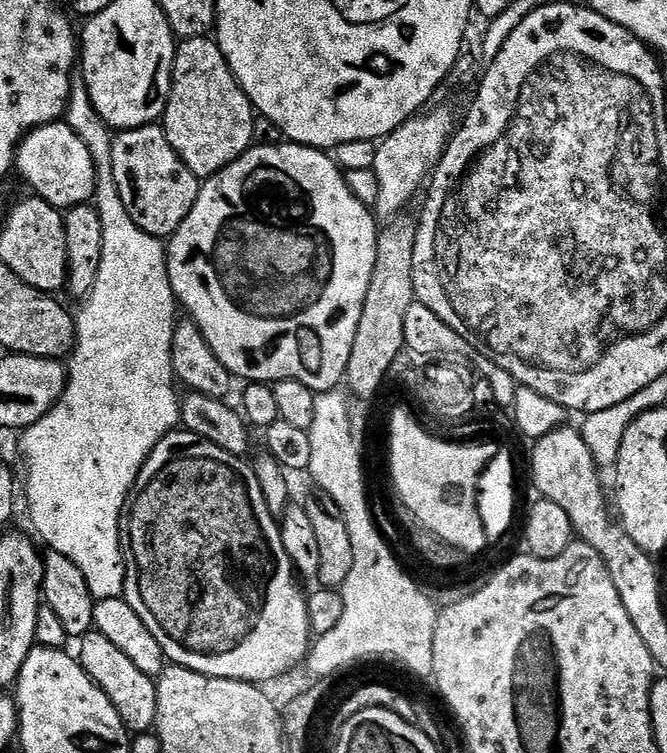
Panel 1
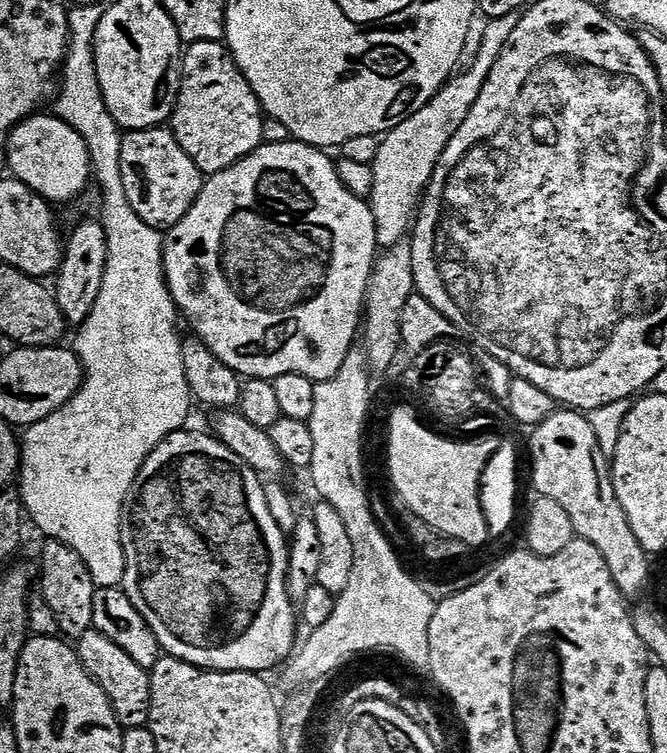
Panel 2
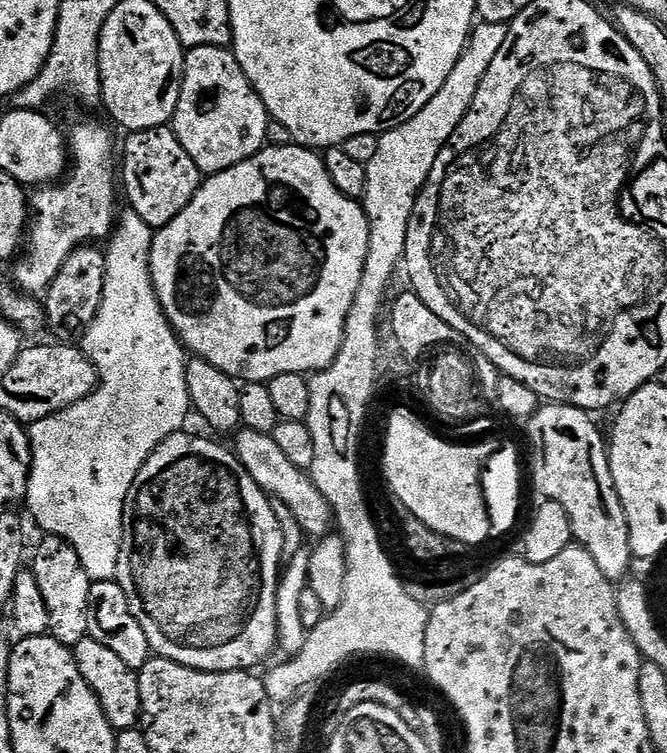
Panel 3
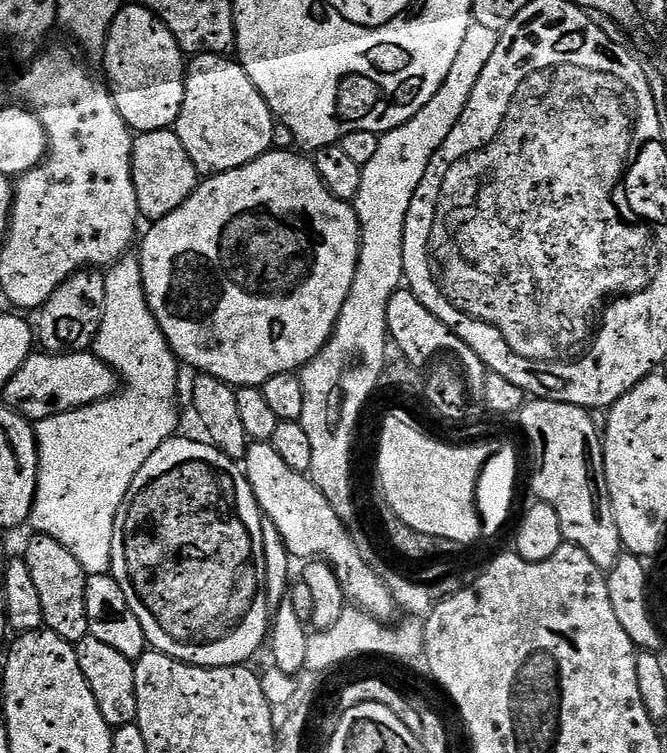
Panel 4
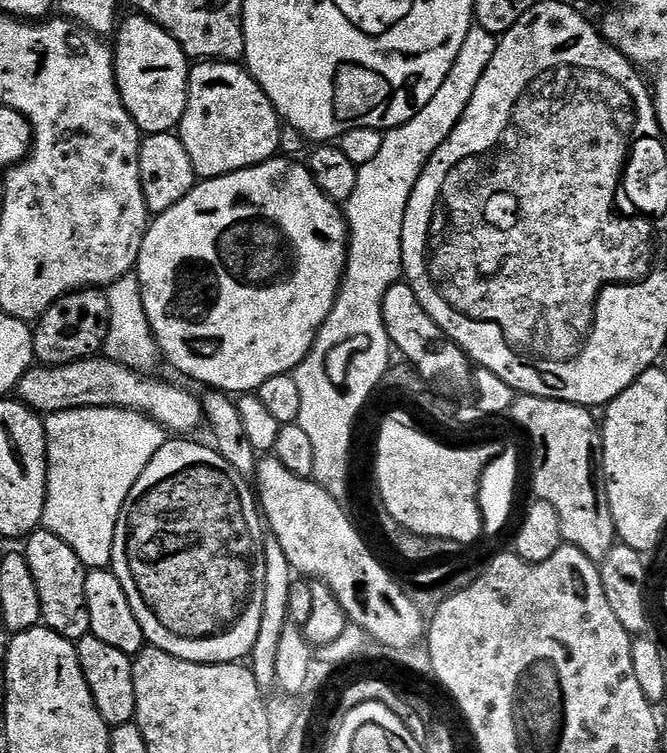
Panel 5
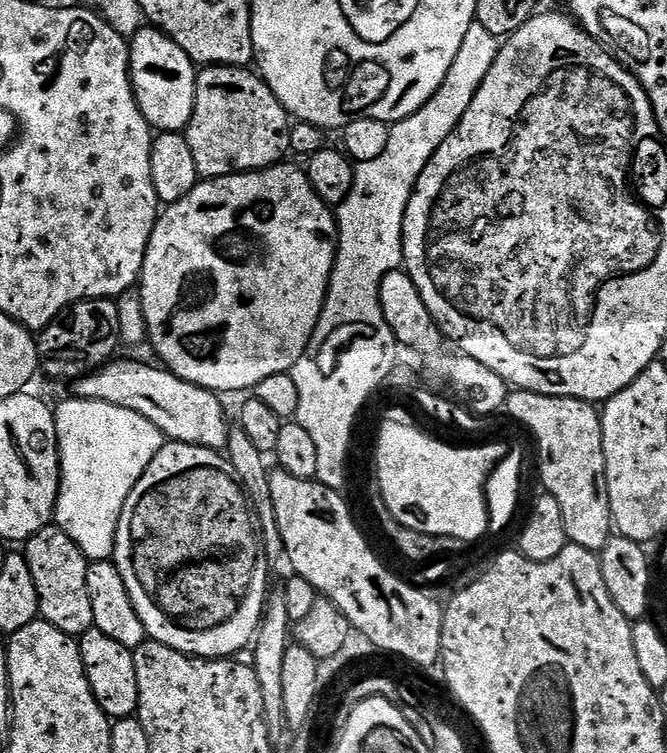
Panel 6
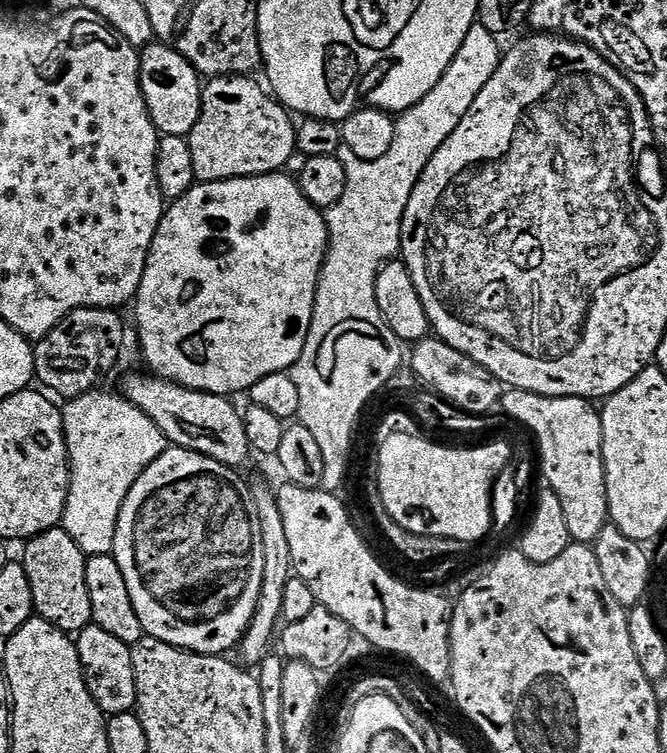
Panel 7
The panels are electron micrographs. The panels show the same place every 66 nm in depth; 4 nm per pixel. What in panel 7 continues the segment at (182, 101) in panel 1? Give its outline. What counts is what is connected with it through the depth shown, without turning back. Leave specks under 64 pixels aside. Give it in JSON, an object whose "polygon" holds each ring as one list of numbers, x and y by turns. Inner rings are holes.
{"polygon":[[217,76,209,79,207,83,203,85,202,95,200,97,200,117,194,126,194,130,186,137,188,145,190,146,190,158,194,158,194,174,199,183,209,184,210,182,218,182,219,180,237,180,243,176,264,176,268,172,278,172,287,169,286,166,291,162,292,155,297,155,297,125,294,122,292,124,293,117,279,100,269,95,263,87,260,89,254,81,255,79,246,76]]}

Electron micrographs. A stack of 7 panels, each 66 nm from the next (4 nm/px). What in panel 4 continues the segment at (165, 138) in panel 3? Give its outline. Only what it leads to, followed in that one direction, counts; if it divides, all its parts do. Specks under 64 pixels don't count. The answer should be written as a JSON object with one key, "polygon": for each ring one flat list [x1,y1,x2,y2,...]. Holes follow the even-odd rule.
{"polygon":[[166,128,142,132,133,139,132,172,136,176,136,188,140,191,140,214,148,222,166,218,166,214,178,210,202,180,190,154,186,154,186,146,182,146,175,131]]}

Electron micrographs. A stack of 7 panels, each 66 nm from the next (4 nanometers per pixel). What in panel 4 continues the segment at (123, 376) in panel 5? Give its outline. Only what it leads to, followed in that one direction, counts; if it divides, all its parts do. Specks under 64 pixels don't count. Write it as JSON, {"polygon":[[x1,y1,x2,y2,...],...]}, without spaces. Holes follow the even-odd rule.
{"polygon":[[40,350,28,356,14,378,10,378,10,382,2,389,2,400,29,420,39,422,75,408,97,404,107,396,115,396,121,384,116,371,95,351,53,354]]}

